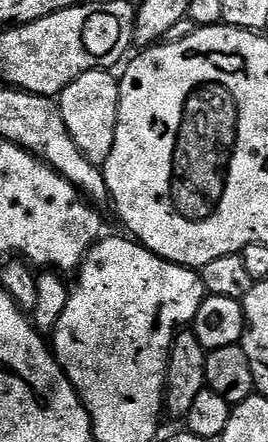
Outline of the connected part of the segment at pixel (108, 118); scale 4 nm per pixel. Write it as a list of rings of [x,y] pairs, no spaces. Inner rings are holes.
[[[112,70],[88,71],[71,85],[67,85],[60,93],[59,102],[63,121],[67,121],[67,133],[71,133],[71,141],[79,145],[79,153],[87,157],[87,161],[103,165],[107,157],[111,157],[111,145],[115,145],[115,129],[119,117],[119,93],[121,84]]]

